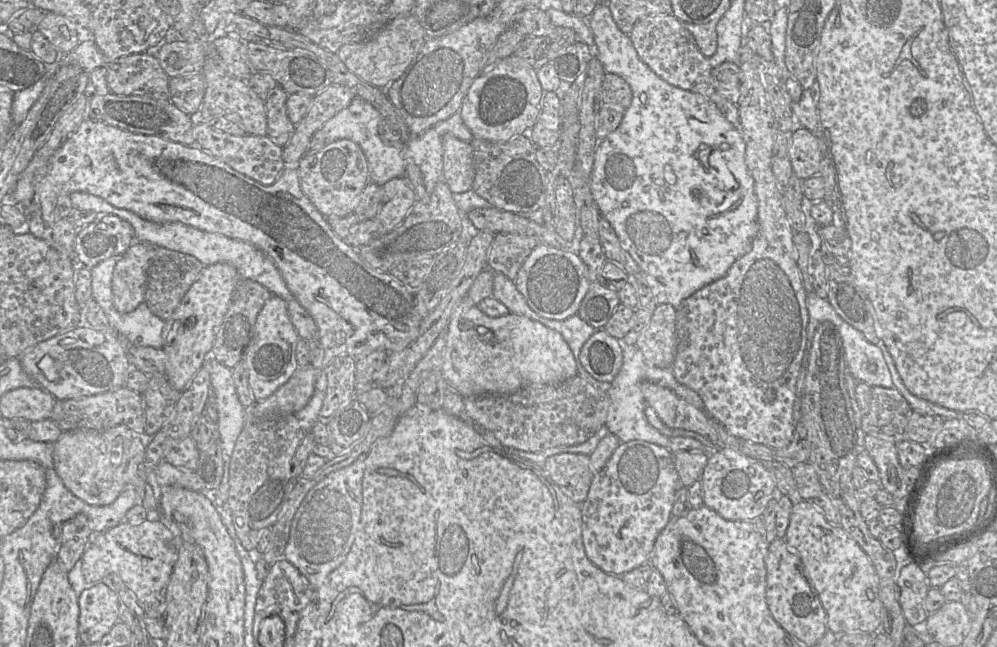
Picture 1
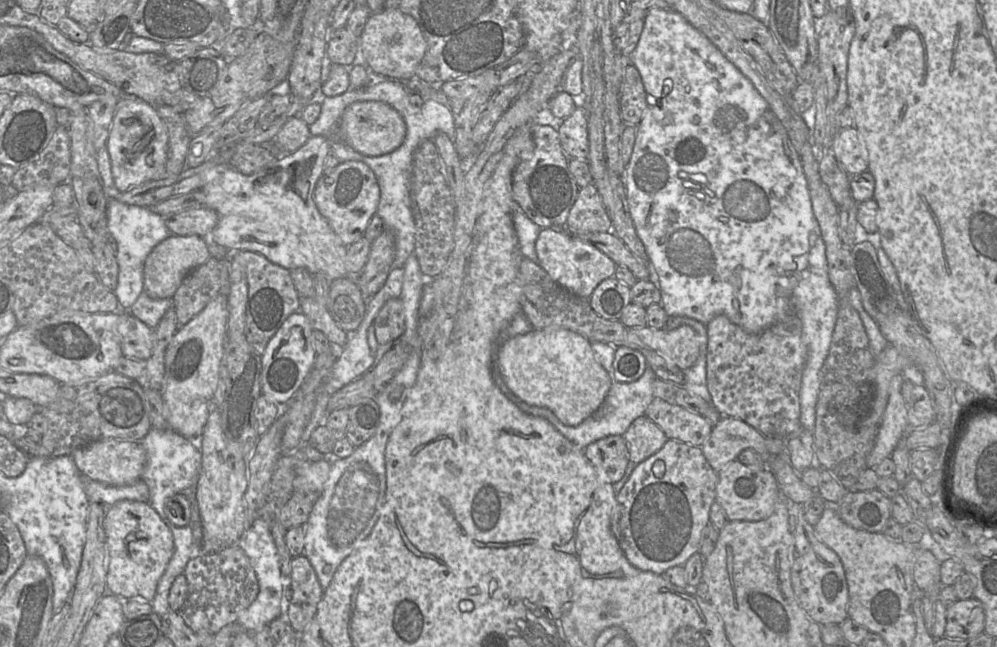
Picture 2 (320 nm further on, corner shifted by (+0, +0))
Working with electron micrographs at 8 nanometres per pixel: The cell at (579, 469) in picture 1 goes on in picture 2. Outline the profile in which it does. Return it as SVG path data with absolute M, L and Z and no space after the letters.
M623 435L596 440L583 448L583 455L611 485L623 478L629 464L629 450Z

